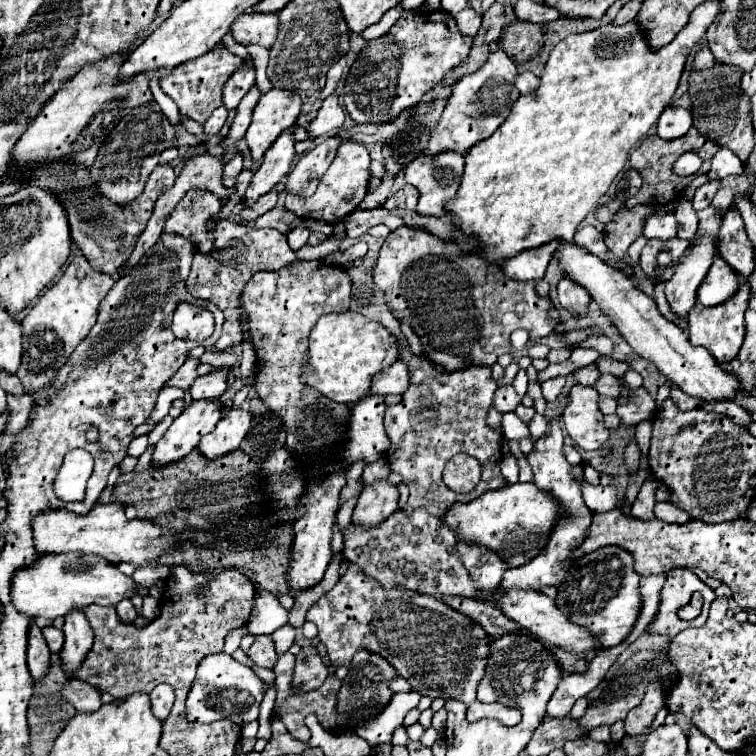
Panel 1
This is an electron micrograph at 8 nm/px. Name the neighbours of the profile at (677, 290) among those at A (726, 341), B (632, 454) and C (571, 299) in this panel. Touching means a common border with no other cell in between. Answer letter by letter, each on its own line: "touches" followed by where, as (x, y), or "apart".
A: touches (689, 310)
B: apart
C: apart

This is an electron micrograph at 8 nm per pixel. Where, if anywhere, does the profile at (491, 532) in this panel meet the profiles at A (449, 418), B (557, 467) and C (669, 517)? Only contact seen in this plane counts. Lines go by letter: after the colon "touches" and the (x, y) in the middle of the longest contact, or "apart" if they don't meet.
A: touches (454, 505)
B: touches (551, 530)
C: apart

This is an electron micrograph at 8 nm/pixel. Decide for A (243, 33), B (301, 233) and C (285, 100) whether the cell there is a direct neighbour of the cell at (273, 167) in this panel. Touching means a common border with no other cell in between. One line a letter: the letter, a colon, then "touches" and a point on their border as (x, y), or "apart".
A: apart
B: apart
C: touches (275, 141)

